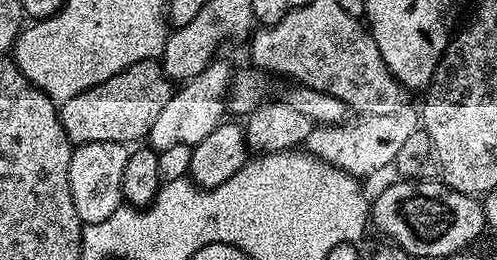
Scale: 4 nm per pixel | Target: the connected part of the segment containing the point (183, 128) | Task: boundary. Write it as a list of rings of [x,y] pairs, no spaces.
[[[215,60],[199,76],[190,78],[167,102],[167,108],[159,114],[155,124],[149,129],[148,145],[160,152],[172,148],[174,144],[187,144],[195,147],[203,136],[215,132],[227,114],[227,99],[231,81],[231,69],[222,60]]]

